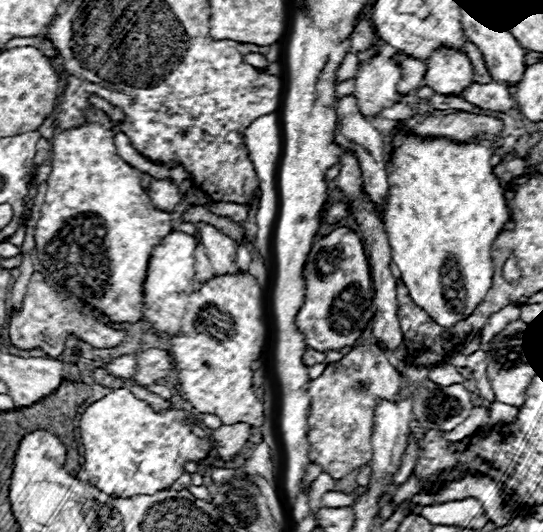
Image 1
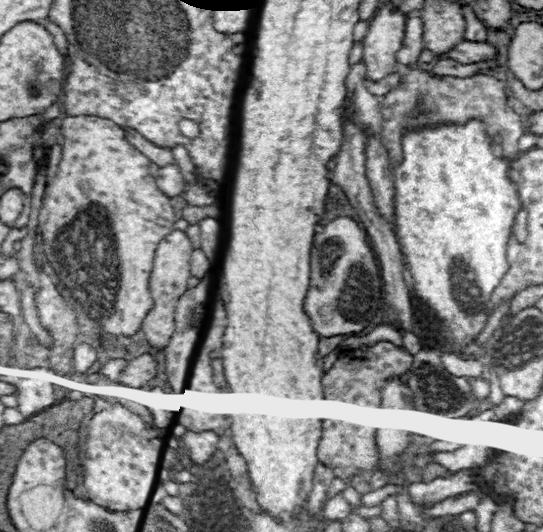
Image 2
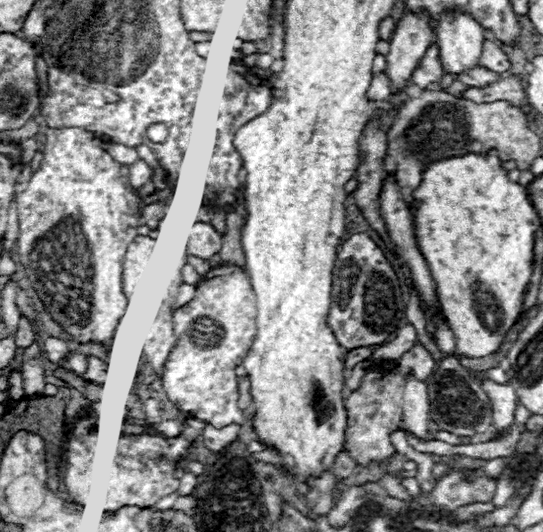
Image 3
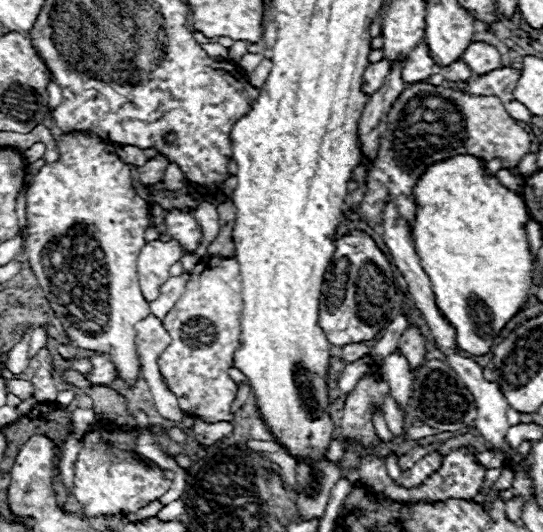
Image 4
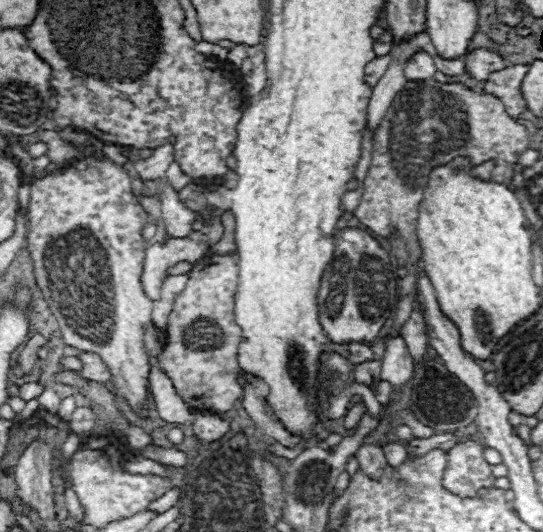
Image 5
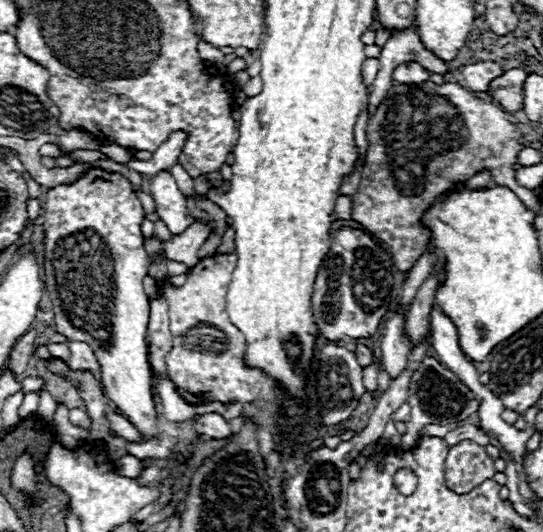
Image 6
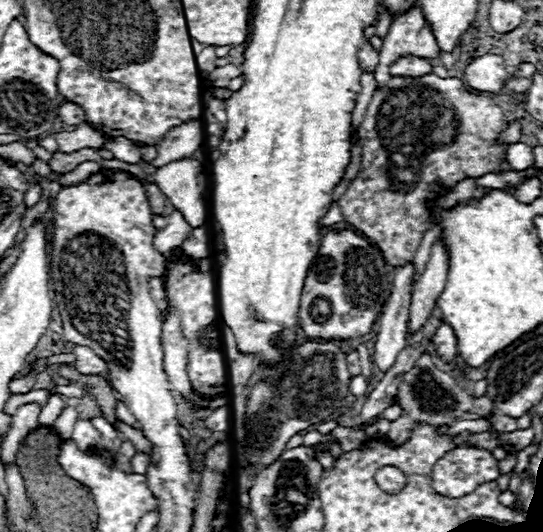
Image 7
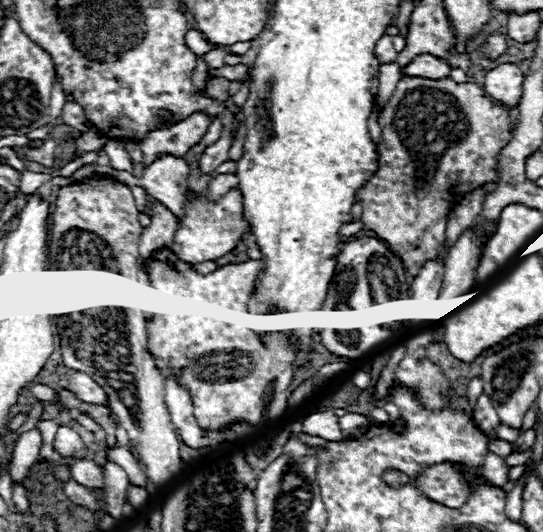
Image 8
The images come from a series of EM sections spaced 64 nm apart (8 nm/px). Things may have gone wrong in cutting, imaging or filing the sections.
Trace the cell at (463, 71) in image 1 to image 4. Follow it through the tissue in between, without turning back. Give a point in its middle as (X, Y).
(450, 28)

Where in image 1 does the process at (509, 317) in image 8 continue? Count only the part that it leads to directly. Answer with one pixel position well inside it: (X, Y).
(445, 210)

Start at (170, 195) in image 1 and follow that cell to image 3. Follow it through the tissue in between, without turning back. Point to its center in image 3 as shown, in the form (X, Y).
(140, 173)

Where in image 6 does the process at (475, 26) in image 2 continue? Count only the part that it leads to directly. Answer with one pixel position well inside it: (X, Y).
(478, 76)

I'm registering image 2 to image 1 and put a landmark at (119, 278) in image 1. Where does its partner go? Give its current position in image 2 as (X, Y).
(123, 276)

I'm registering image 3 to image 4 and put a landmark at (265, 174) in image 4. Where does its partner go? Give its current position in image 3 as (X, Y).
(272, 176)

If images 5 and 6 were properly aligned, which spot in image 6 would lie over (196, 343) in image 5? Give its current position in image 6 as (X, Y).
(195, 345)

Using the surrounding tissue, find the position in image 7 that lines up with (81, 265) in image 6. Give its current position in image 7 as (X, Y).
(87, 269)

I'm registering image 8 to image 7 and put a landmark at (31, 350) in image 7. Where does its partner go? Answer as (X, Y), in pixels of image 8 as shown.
(33, 379)

